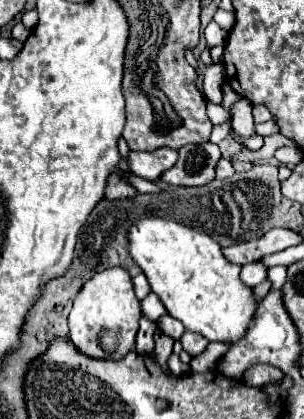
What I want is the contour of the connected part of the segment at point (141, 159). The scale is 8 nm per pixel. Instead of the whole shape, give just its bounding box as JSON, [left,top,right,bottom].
[126,148,176,180]

